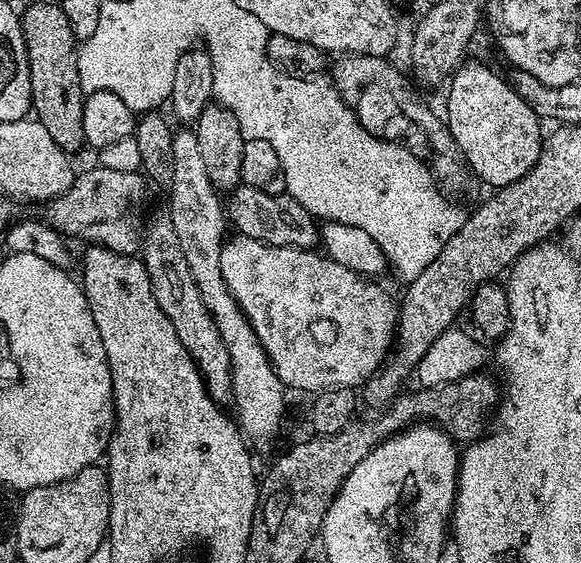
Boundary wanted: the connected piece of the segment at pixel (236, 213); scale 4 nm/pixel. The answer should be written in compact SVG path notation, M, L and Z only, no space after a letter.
M238 185L226 200L227 221L241 237L260 240L274 247L313 249L320 240L315 219L289 194L260 192L251 186Z

